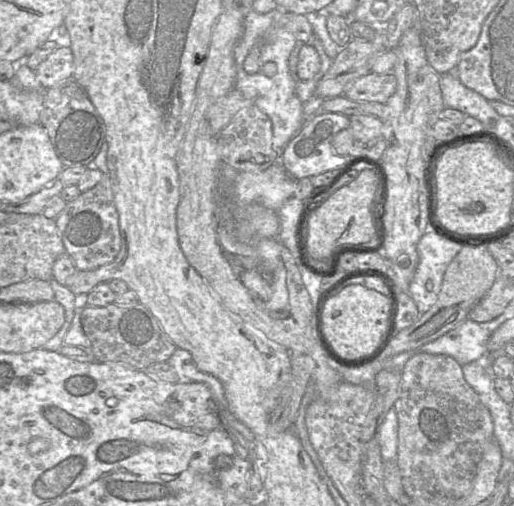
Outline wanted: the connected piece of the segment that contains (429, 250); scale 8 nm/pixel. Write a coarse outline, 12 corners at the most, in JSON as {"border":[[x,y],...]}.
{"border":[[429,229],[407,291],[420,314],[436,303],[461,245]]}

